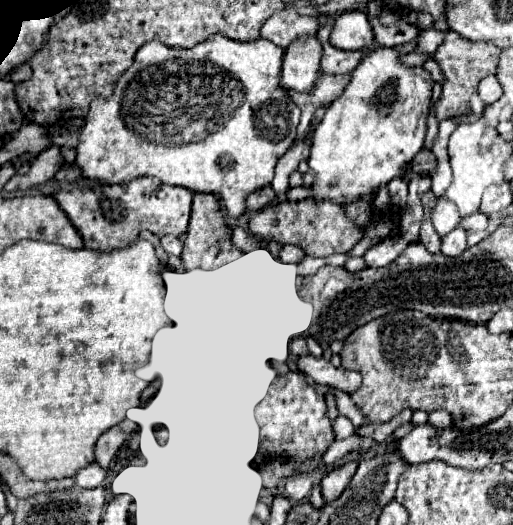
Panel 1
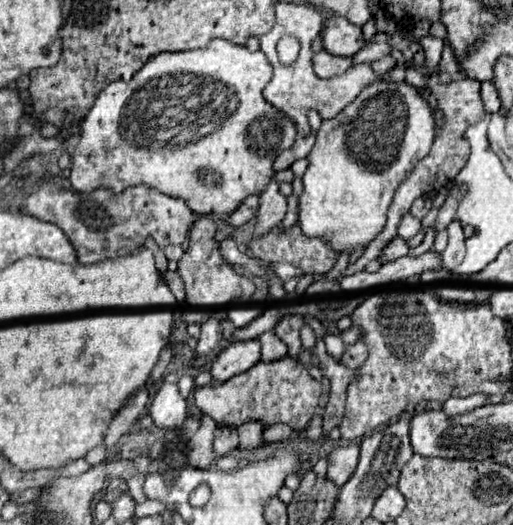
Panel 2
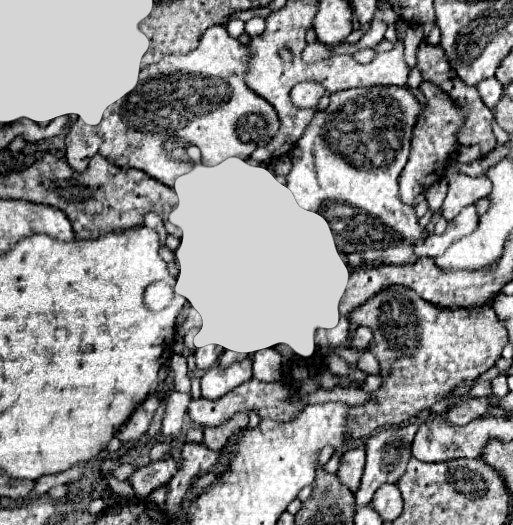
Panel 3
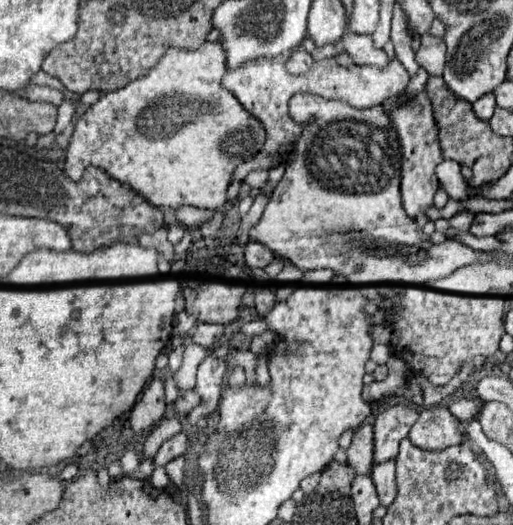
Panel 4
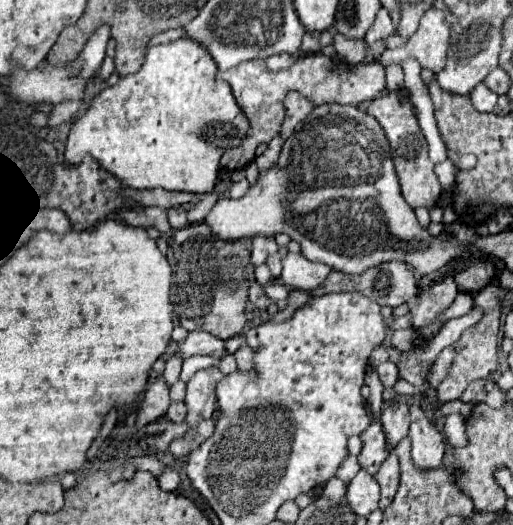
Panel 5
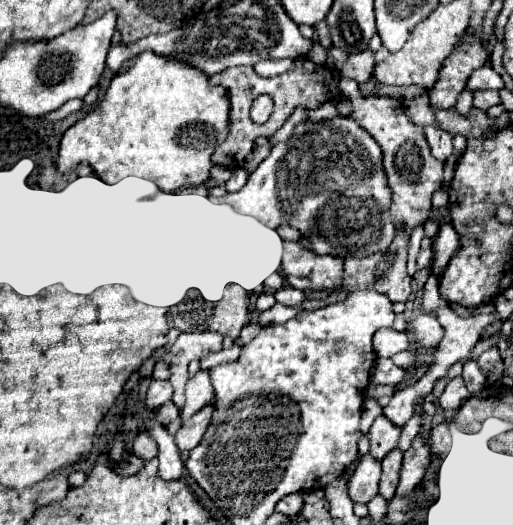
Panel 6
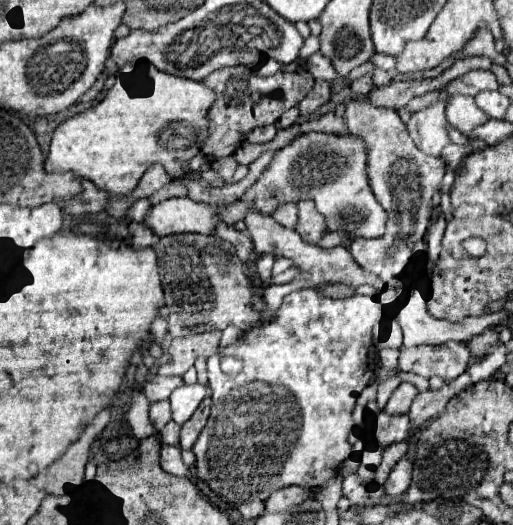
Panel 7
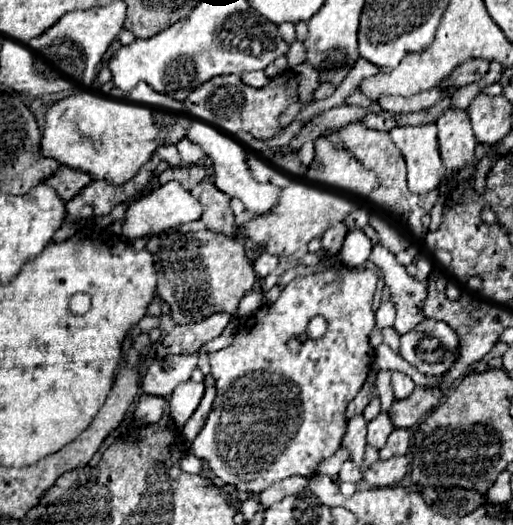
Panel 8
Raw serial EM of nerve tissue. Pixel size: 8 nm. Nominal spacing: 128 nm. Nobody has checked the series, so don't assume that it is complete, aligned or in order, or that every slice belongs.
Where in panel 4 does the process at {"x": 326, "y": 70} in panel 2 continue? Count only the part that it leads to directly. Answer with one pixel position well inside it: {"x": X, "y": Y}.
{"x": 301, "y": 63}

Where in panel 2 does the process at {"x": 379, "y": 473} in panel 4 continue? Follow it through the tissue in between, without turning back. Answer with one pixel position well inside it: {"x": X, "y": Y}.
{"x": 389, "y": 507}

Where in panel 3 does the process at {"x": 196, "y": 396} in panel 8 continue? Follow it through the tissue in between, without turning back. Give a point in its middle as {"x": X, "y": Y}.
{"x": 218, "y": 382}

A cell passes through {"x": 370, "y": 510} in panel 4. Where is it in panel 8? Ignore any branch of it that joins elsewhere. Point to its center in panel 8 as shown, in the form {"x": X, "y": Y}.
{"x": 379, "y": 431}

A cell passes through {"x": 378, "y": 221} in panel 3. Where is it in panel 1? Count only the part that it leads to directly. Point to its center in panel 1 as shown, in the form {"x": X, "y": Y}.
{"x": 372, "y": 134}

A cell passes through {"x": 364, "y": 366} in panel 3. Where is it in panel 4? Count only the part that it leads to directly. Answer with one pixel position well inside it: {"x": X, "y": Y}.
{"x": 380, "y": 354}

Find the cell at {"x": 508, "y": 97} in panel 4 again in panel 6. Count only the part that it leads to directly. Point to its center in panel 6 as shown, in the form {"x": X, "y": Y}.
{"x": 488, "y": 79}

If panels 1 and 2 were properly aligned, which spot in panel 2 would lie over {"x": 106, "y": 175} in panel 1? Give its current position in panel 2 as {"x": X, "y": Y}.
{"x": 107, "y": 192}

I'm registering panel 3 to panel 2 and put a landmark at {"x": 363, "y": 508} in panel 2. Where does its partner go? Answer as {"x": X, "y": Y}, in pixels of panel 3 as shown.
{"x": 363, "y": 516}

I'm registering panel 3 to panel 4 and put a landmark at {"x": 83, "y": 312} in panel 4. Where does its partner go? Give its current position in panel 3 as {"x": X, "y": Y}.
{"x": 83, "y": 327}

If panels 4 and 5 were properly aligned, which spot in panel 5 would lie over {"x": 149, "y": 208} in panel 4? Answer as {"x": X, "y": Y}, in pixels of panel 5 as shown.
{"x": 149, "y": 194}

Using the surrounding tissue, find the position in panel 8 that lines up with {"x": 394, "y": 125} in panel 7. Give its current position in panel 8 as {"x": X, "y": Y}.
{"x": 386, "y": 139}

